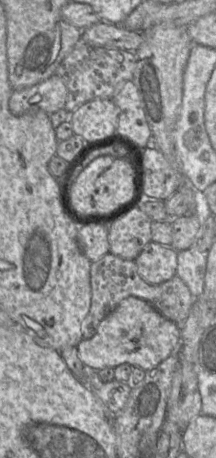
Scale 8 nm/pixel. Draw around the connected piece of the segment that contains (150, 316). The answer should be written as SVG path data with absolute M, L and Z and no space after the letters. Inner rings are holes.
M128 297L106 315L91 338L82 340L76 347L79 359L89 370L130 364L148 371L167 359L174 349L180 351L181 329L146 301Z

